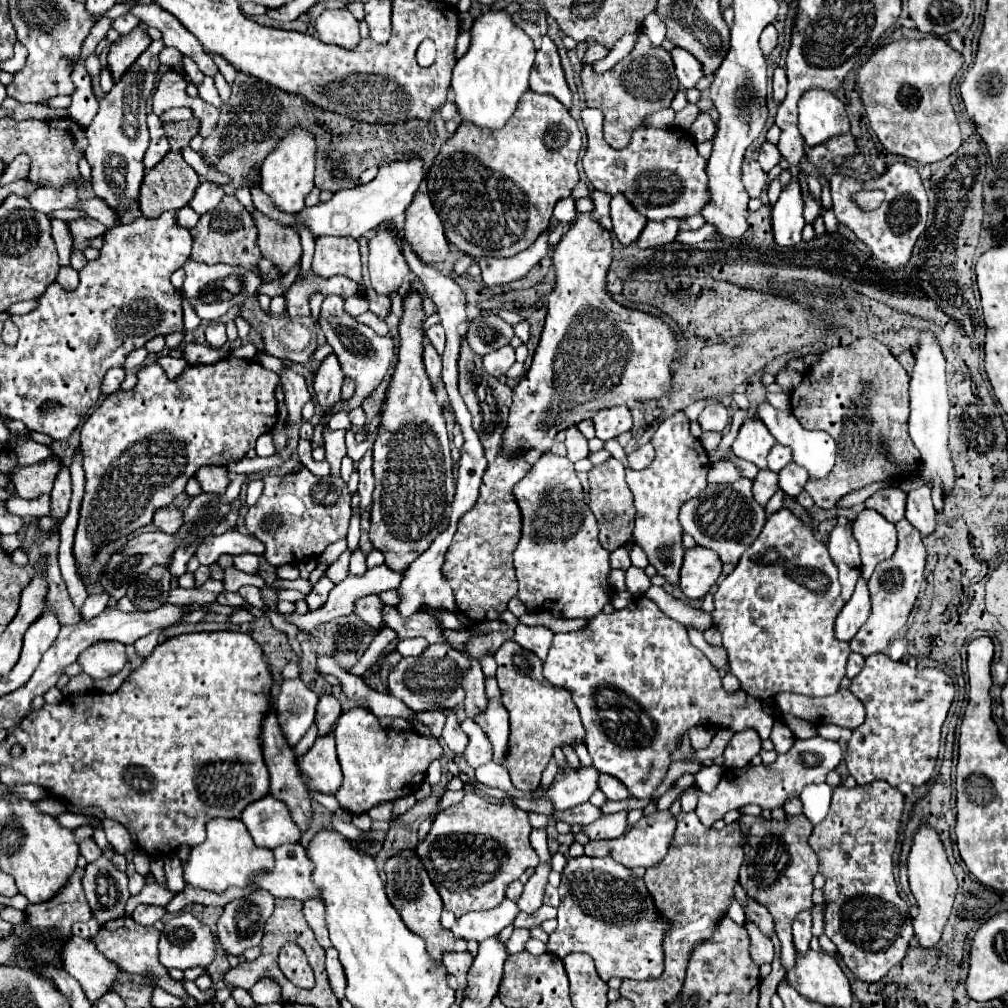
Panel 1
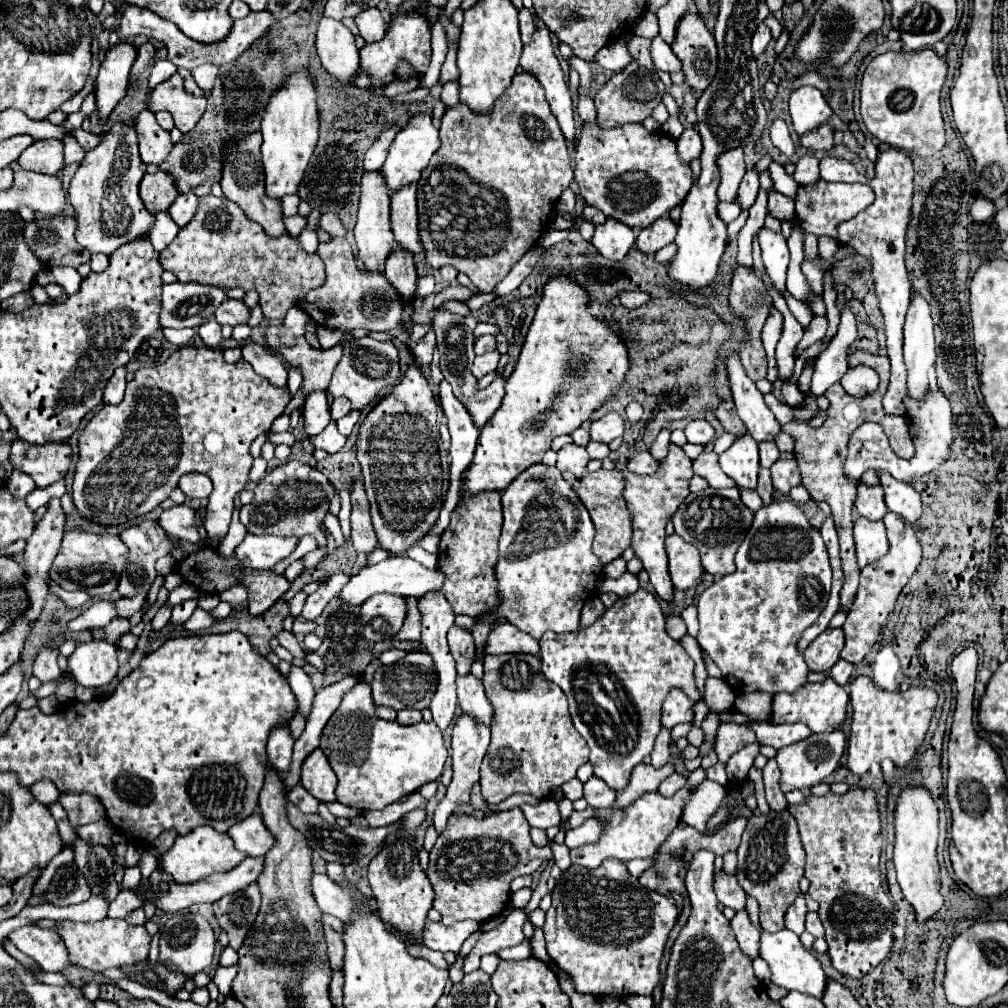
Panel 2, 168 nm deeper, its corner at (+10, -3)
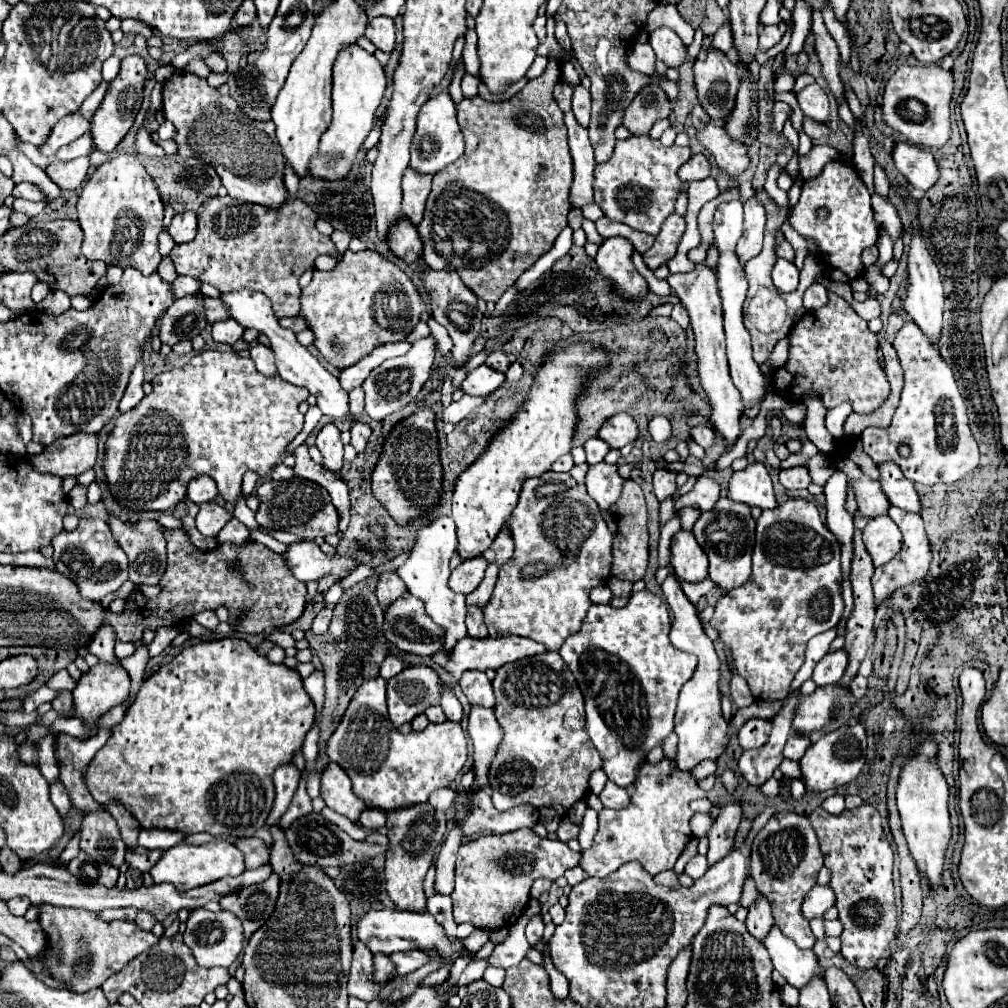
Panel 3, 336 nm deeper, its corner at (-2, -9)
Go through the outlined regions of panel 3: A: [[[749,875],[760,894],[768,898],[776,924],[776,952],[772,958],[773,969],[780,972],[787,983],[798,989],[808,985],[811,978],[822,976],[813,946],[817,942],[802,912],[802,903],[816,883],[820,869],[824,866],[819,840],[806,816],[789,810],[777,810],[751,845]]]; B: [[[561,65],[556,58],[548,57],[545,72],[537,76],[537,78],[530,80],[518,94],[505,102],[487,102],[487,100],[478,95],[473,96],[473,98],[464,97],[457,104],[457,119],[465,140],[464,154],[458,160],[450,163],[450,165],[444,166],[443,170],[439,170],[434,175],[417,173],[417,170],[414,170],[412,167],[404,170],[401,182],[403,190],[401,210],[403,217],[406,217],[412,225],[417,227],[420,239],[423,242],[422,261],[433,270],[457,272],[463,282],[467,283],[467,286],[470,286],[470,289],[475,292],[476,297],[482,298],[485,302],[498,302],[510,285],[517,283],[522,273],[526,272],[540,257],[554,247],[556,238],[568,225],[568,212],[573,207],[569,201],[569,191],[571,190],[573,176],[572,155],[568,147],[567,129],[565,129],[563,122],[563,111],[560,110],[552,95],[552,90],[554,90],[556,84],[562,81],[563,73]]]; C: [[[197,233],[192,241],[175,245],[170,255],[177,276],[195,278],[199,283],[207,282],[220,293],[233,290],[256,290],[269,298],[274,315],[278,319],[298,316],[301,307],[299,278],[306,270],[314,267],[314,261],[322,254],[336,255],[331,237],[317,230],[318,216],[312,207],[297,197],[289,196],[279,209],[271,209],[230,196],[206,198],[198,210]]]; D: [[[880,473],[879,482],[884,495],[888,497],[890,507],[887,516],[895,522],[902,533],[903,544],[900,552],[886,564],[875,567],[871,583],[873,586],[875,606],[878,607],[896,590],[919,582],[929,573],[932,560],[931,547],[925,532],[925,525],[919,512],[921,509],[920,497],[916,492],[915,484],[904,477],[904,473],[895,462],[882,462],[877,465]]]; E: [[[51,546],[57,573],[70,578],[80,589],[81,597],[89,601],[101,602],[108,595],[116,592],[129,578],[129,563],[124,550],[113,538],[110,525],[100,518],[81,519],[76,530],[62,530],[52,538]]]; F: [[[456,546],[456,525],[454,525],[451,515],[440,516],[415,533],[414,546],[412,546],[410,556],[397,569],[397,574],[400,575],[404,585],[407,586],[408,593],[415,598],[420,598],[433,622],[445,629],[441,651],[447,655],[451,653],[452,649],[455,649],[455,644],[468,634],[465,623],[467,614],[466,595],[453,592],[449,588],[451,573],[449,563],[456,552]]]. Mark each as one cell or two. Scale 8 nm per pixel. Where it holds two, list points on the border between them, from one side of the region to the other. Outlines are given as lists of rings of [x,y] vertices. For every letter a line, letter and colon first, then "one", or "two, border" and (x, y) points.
A: two, border (776, 926), (800, 948), (812, 950)
B: two, border (433, 175), (430, 182), (430, 191), (426, 198), (418, 226)
C: one
D: two, border (890, 505), (896, 505), (905, 511), (918, 513)
E: one
F: one

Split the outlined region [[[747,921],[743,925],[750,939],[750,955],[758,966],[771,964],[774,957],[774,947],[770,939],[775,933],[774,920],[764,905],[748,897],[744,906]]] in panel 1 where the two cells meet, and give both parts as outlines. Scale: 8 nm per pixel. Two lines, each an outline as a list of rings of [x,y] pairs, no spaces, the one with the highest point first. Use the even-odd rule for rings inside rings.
[[[748,897],[744,911],[747,921],[754,922],[767,937],[770,938],[775,933],[774,920],[770,912],[758,900]]]
[[[746,921],[743,927],[746,928],[750,939],[750,955],[758,966],[765,963],[771,964],[774,957],[774,947],[767,934],[762,933],[759,927],[752,921]]]

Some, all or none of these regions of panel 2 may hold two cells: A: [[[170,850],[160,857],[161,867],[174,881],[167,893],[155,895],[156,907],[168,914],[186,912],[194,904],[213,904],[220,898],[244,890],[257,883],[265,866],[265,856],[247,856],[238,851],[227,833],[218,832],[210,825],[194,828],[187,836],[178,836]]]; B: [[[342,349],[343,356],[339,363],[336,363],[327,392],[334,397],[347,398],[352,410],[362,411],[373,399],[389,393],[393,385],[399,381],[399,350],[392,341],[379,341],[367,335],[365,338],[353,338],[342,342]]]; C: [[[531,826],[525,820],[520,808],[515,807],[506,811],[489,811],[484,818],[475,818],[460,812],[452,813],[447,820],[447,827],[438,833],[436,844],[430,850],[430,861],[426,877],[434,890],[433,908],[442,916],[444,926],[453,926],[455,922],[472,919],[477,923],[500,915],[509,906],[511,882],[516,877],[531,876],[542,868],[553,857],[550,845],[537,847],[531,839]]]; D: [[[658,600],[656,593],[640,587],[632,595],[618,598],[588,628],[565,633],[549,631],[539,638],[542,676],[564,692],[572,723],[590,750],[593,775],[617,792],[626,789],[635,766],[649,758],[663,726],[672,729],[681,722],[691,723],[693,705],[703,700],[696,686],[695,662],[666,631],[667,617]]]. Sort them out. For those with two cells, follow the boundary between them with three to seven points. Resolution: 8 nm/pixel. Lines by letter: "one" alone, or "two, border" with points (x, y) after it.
A: two, border (247, 857), (244, 857), (227, 871), (214, 873), (193, 883), (173, 882)
B: one
C: one
D: two, border (693, 704), (683, 691), (679, 688), (674, 688), (663, 699), (660, 717), (663, 725)

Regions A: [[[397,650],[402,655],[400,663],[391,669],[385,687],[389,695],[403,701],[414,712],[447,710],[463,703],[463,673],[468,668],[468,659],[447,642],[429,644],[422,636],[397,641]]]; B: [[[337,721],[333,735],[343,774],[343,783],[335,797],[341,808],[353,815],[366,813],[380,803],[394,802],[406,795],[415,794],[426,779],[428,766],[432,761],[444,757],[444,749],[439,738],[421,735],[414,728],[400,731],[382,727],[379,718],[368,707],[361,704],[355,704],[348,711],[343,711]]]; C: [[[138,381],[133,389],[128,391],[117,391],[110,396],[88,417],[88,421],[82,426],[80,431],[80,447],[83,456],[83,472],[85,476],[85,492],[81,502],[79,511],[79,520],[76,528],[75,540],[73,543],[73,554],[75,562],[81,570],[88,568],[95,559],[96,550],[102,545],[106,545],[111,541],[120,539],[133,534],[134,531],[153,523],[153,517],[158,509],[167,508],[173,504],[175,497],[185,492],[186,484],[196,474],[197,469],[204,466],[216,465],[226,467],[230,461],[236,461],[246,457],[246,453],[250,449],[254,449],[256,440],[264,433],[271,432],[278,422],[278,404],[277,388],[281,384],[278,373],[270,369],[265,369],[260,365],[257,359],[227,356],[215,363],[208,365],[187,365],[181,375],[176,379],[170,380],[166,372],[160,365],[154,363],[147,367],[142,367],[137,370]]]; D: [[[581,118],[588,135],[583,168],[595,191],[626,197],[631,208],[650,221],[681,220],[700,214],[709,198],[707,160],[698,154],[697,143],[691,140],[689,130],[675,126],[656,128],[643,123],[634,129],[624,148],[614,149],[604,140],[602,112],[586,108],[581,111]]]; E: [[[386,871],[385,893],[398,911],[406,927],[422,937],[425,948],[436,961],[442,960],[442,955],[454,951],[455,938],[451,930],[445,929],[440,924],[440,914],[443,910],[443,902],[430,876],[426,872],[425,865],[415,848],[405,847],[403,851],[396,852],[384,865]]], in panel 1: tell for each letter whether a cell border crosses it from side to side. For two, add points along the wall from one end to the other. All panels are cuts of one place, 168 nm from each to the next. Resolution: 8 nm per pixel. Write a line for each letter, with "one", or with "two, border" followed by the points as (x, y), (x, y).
A: two, border (429, 644), (421, 653), (402, 658)
B: one
C: one
D: one
E: one

